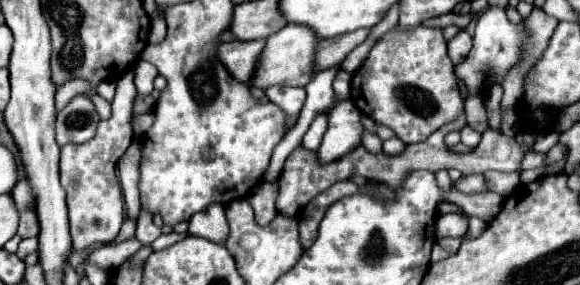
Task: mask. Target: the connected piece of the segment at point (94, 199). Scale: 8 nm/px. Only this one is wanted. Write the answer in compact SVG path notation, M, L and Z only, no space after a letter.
M127 70L117 80L117 94L111 102L113 116L99 122L97 136L85 144L67 144L61 148L61 182L67 190L69 224L75 250L85 250L91 244L105 244L113 240L123 224L123 192L115 168L117 160L133 142L131 108L135 96L137 90L133 84L133 70Z

